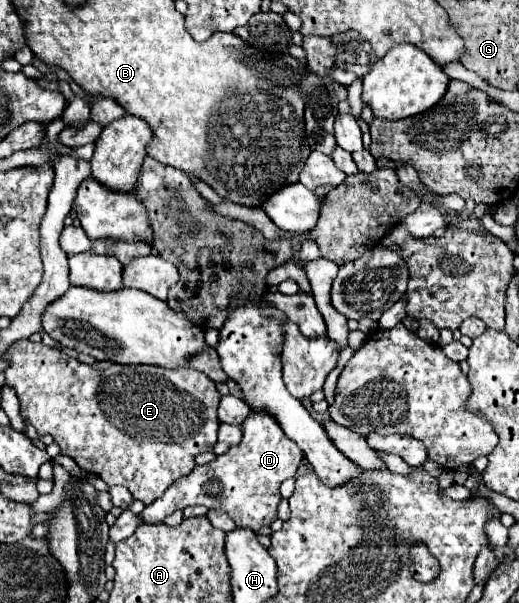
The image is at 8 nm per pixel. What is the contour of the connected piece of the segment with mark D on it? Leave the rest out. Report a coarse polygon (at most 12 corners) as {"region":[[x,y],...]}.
{"region":[[265,413],[239,445],[173,483],[145,523],[205,505],[257,533],[301,449]]}

